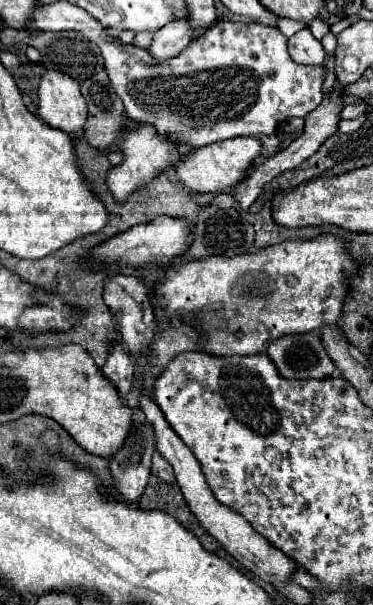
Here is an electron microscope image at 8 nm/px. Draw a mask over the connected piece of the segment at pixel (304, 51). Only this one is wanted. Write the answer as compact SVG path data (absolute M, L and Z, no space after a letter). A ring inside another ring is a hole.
M308 27L288 39L288 51L298 65L322 65L326 57L322 43L314 39Z

